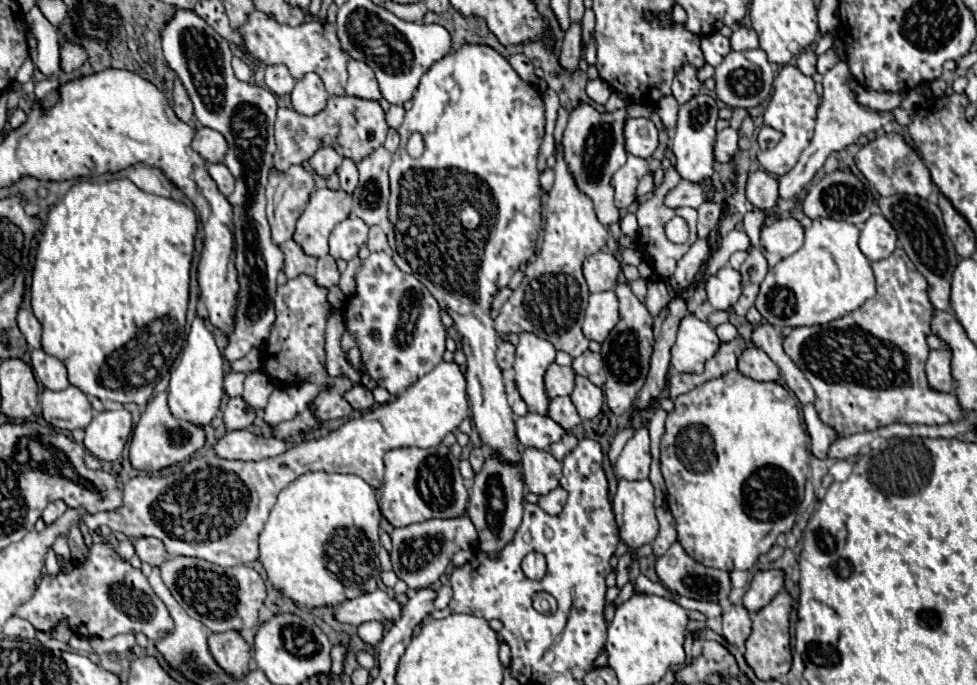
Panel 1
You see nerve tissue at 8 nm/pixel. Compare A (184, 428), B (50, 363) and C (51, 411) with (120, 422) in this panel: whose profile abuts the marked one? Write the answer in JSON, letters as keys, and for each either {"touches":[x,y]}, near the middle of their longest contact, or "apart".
{"A":{"touches":[130,436]},"B":"apart","C":{"touches":[91,420]}}

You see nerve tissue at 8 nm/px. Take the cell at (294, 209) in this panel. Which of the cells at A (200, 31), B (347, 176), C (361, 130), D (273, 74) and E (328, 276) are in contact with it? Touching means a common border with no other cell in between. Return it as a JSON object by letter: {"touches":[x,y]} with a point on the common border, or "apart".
{"A":{"touches":[265,211]},"B":"apart","C":{"touches":[287,169]},"D":"apart","E":"apart"}

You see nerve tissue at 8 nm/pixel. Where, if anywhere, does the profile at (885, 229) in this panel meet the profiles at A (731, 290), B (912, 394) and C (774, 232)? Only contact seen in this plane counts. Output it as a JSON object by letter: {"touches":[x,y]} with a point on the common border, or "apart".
{"A":"apart","B":{"touches":[886,256]},"C":"apart"}

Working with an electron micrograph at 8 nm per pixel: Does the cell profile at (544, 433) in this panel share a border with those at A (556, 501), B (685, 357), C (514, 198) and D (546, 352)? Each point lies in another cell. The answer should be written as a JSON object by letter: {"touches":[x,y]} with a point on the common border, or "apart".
{"A":"apart","B":"apart","C":{"touches":[515,434]},"D":{"touches":[538,412]}}

